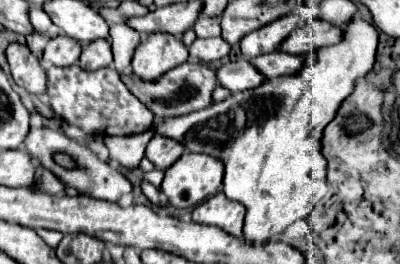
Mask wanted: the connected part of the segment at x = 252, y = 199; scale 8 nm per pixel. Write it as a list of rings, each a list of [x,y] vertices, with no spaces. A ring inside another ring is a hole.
[[[352,18],[344,28],[344,40],[340,44],[316,50],[316,60],[306,60],[304,68],[292,76],[266,80],[260,88],[238,92],[224,102],[212,104],[204,110],[190,112],[186,116],[166,118],[158,124],[156,134],[168,136],[184,144],[190,152],[216,156],[224,164],[224,194],[246,206],[242,236],[248,244],[266,244],[274,236],[282,234],[288,224],[308,218],[312,208],[326,194],[326,160],[320,152],[322,130],[336,114],[342,100],[354,90],[354,82],[372,70],[378,30],[362,18]]]

